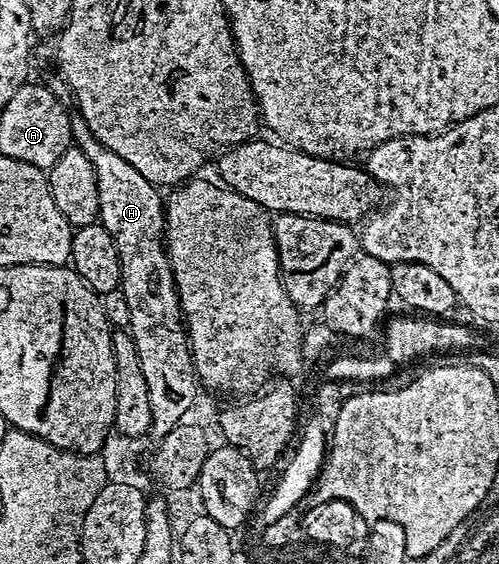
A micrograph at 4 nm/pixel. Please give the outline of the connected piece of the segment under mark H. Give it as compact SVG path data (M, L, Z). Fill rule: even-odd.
M79 114L71 115L71 138L74 146L80 147L89 157L93 165L93 173L97 177L97 205L99 206L98 222L113 237L113 245L117 245L117 257L121 265L121 296L127 302L127 332L135 347L141 364L141 373L145 376L145 383L149 392L149 407L152 428L160 429L160 434L167 434L179 422L182 422L189 407L195 401L199 385L194 371L190 344L187 342L185 316L179 308L179 291L175 288L175 275L171 272L171 260L167 257L165 246L165 199L160 188L145 181L129 161L124 161L113 153L85 125Z

